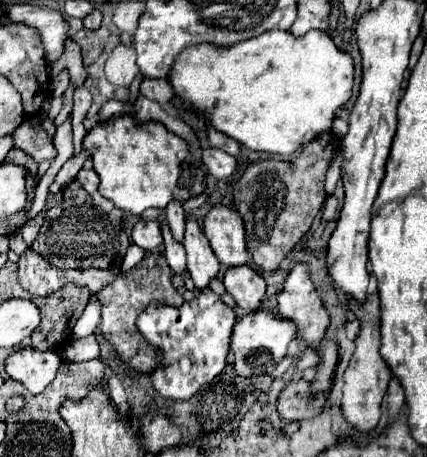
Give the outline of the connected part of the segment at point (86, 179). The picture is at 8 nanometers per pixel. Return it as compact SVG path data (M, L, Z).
M82 168L76 178L78 178L78 182L84 186L84 190L86 190L88 194L94 194L94 192L98 190L98 176L94 174L94 170Z

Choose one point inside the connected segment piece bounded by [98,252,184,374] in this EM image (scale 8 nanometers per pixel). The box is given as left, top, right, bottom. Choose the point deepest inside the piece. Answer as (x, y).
(122, 301)

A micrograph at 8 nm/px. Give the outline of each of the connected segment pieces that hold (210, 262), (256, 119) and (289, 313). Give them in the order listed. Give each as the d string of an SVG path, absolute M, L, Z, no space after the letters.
M194 216L186 218L184 248L188 254L188 272L192 274L196 288L208 286L208 282L218 274L220 262L218 262L216 254L212 252L210 242L206 240L206 236Z
M270 30L260 38L238 42L232 48L216 48L208 44L190 46L176 58L170 84L184 104L192 104L198 112L206 114L212 126L226 136L250 150L292 156L298 148L312 142L312 138L332 132L332 122L336 120L338 110L352 98L354 60L348 52L340 50L326 32L310 30L306 36L294 38L290 32Z
M294 264L284 282L284 290L278 294L278 306L278 314L298 326L302 332L300 338L304 338L310 346L320 344L330 324L330 316L310 278L308 264Z

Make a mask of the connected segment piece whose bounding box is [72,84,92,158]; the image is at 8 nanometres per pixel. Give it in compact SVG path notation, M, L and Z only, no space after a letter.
M86 84L74 90L74 110L72 110L74 155L72 158L78 156L82 150L82 138L84 138L84 134L86 134L86 128L84 128L84 116L86 116L88 108L90 108L90 100L92 100L92 98L90 98L90 92L88 92Z

